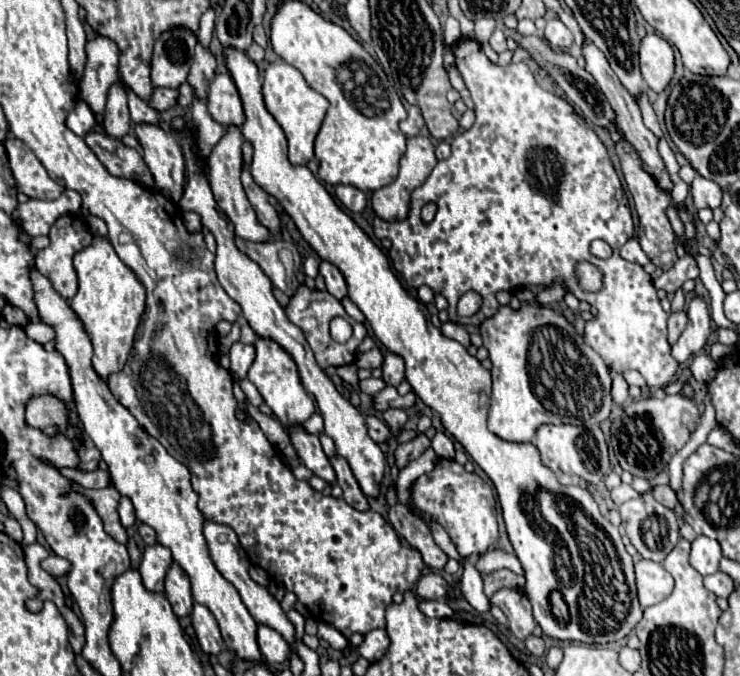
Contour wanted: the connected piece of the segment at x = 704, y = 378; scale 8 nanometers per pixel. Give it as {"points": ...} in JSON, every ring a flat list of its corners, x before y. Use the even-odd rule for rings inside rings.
{"points":[[699,353,699,355,693,357,689,369,691,369,691,373,693,373,693,377,695,377,697,381,701,381,701,383,709,383,709,381,715,377,717,363,715,363,709,355]]}

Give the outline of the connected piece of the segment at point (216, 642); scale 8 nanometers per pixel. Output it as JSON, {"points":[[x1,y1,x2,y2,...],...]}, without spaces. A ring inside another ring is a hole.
{"points":[[195,603,191,621,193,621,193,629,197,633,197,639,201,643,201,649,209,655,217,655,223,649,223,639,221,639,219,625,217,625,215,617,211,615,211,611,207,611,207,607]]}

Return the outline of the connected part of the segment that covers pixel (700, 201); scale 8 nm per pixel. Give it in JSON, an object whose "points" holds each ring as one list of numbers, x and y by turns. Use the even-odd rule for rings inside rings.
{"points":[[697,175,691,183,691,195,693,195,693,203,697,209,703,209,703,207,715,209,721,205,723,191,715,181]]}

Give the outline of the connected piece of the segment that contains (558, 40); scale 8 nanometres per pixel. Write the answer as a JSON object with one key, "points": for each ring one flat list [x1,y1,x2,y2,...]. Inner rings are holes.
{"points":[[551,19,547,21,545,27,545,39,551,43,555,49,567,49,573,45,573,35,571,31,561,23,561,19]]}

